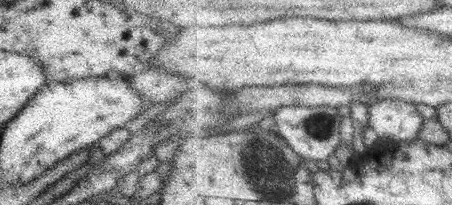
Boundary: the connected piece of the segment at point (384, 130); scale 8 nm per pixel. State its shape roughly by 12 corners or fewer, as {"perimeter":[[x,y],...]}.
{"perimeter":[[389,98],[370,106],[380,138],[417,139],[425,117],[416,104]]}

